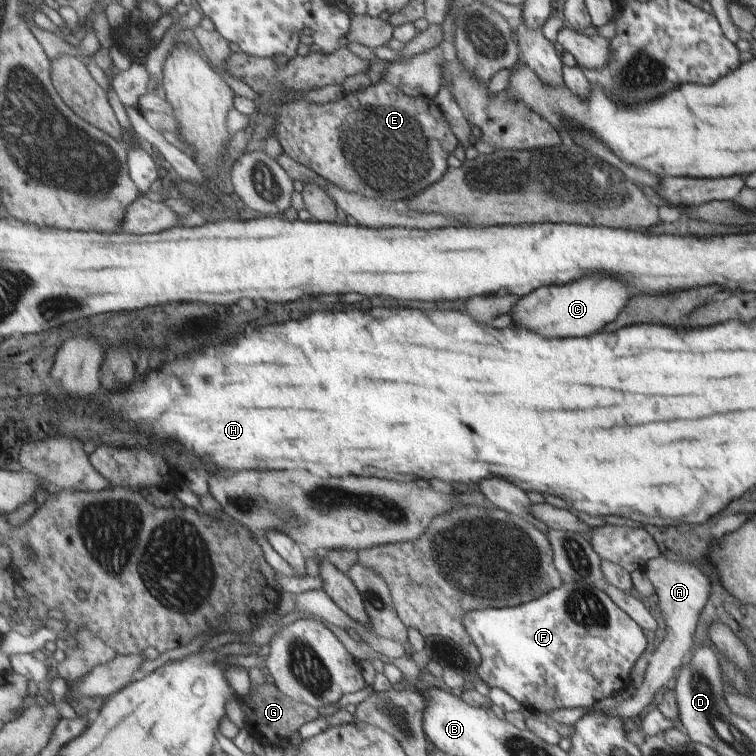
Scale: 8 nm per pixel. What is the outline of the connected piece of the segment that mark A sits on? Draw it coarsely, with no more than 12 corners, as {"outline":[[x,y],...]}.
{"outline":[[661,554],[646,562],[666,622],[630,700],[546,713],[575,725],[586,713],[641,717],[694,650],[709,579]]}

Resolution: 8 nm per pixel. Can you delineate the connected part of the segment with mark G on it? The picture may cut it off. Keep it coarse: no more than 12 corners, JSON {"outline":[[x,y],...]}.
{"outline":[[270,678],[240,698],[248,728],[283,746],[318,709]]}

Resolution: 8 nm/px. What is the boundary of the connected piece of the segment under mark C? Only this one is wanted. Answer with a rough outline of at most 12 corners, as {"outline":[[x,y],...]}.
{"outline":[[614,277],[540,288],[512,306],[536,334],[590,336],[628,298]]}

